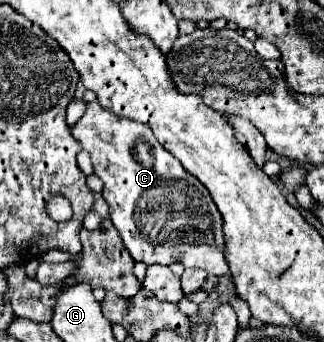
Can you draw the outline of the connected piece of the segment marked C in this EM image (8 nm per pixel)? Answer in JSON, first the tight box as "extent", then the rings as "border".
{"extent":[72,100,230,276],"border":[[[94,100],[72,128],[72,136],[90,152],[94,172],[104,182],[102,196],[110,206],[110,220],[134,260],[148,266],[180,262],[214,276],[230,274],[228,260],[222,256],[224,230],[216,204],[198,178],[192,178],[168,150],[156,144],[148,126],[120,122]]]}

